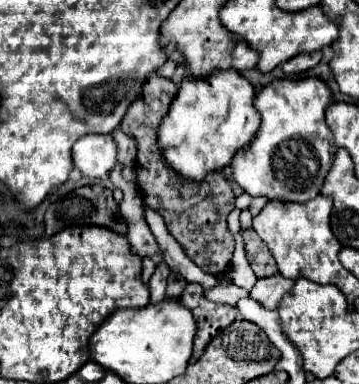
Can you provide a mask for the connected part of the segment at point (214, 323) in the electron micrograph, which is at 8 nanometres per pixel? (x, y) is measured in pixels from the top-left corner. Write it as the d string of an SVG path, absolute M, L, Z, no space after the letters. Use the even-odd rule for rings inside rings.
M187 285L179 299L193 313L195 323L197 323L191 361L197 361L201 357L201 353L205 351L205 347L209 345L209 341L213 337L217 337L225 327L229 327L237 317L237 313L223 313L223 309L215 309L215 303L203 305L203 301L195 301L195 299L189 301L189 297L197 297L195 291L201 291L201 285ZM189 291L193 291L193 293L189 293Z

